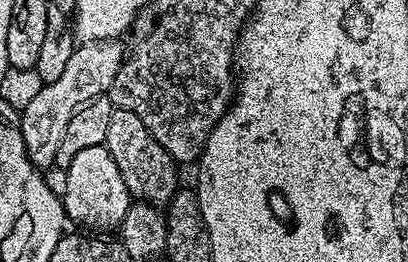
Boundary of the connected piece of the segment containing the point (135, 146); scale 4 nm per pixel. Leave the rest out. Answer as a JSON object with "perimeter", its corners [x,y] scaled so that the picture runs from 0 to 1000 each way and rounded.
{"perimeter":[[[284,416],[265,462],[265,523],[255,550],[257,588],[284,615],[284,645],[294,645],[294,676],[304,676],[304,706],[314,737],[338,767],[404,782],[441,721],[436,698],[439,626],[409,584],[402,553],[363,508],[353,462],[333,447],[314,416]]]}

